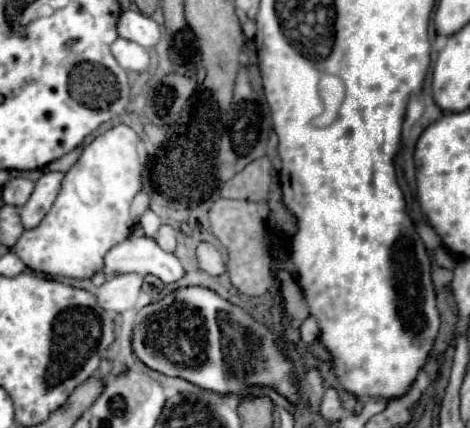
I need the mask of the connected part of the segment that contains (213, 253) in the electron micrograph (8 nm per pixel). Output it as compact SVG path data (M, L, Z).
M200 242L196 256L198 256L198 266L200 266L204 272L208 272L208 274L212 274L212 276L220 276L220 274L226 272L224 256L220 254L220 250L218 250L216 246L212 246L212 244L208 244L208 242Z

